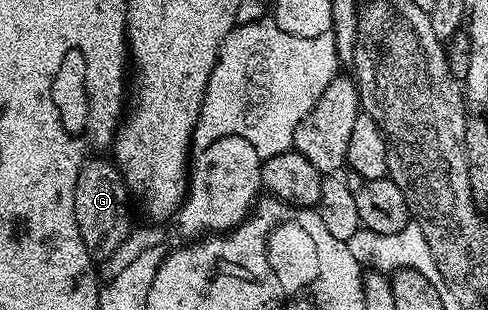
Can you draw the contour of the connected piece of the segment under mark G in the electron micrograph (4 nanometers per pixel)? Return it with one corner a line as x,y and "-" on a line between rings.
89,159
84,162
78,175
78,183
74,183
74,219
78,223
78,231
86,243
88,252
93,258
112,257
124,245
128,232
132,229
132,217
128,214
128,201
130,205
130,194
124,186
124,176
111,160
96,161
100,159

